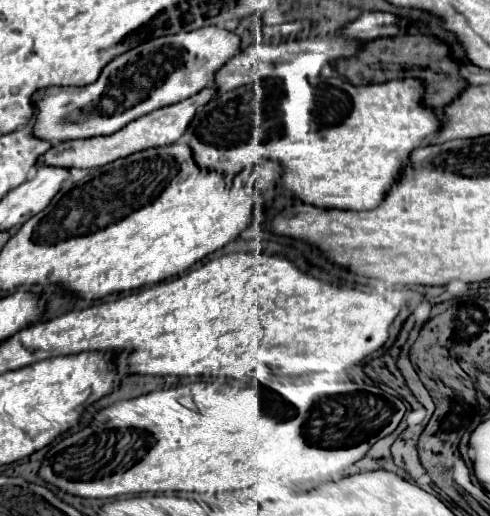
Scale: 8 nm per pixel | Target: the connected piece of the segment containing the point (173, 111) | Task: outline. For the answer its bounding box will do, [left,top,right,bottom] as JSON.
[38,88,216,168]

